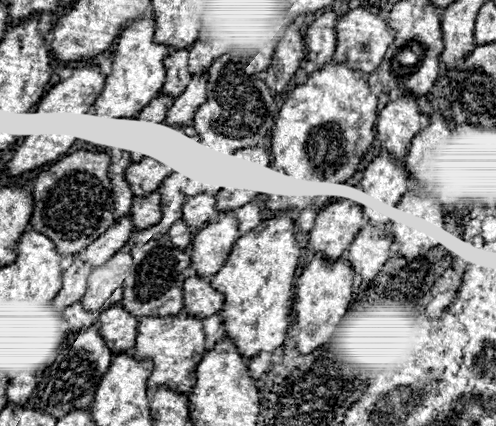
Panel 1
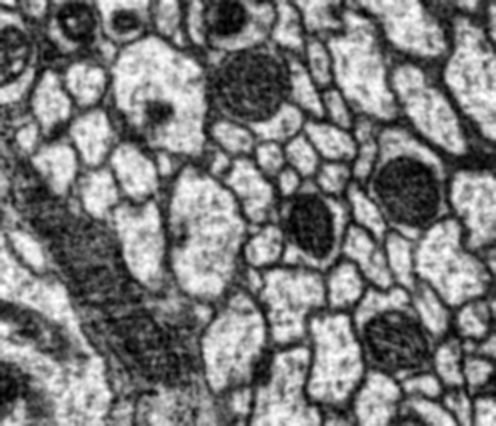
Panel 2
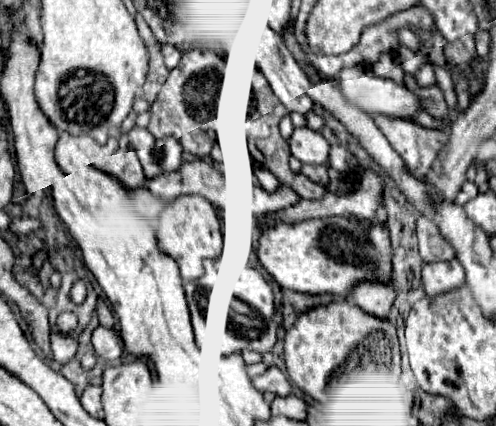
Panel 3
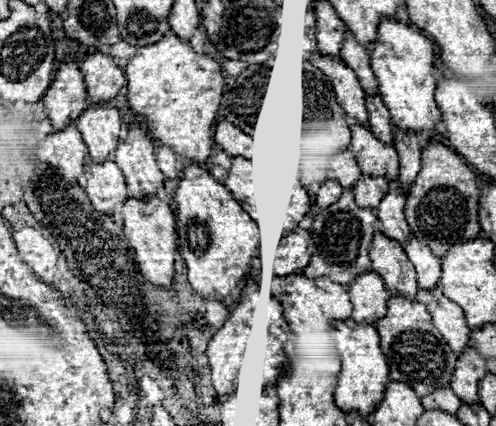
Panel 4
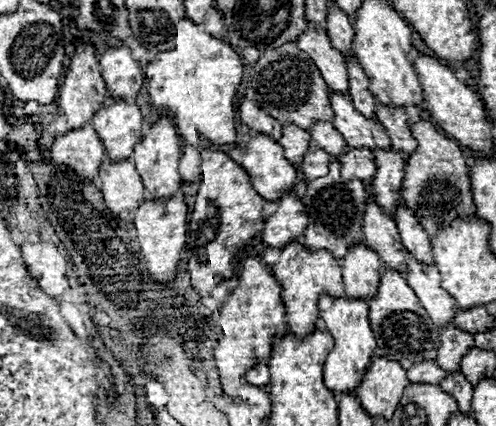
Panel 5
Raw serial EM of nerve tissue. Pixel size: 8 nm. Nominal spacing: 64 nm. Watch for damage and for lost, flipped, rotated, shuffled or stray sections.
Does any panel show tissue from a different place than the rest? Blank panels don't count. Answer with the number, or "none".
3

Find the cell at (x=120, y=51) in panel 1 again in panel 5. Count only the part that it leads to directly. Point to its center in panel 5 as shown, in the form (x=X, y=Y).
(x=382, y=39)

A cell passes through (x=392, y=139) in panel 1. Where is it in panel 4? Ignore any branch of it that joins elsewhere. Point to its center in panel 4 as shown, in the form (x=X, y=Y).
(x=104, y=80)

